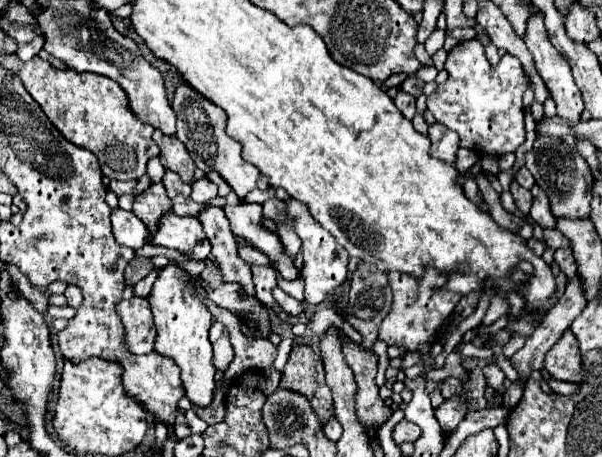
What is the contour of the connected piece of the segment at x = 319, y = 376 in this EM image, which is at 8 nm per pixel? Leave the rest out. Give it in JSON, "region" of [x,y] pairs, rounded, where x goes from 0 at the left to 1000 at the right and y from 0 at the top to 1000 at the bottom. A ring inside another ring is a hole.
{"region":[[[493,751],[487,759],[480,790],[470,807],[467,842],[510,864],[520,895],[533,912],[533,926],[547,917],[547,895],[553,873],[550,873],[547,842],[540,838],[537,790],[530,777],[523,777],[523,768],[513,755]]]}

